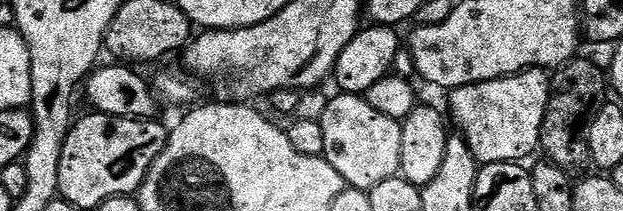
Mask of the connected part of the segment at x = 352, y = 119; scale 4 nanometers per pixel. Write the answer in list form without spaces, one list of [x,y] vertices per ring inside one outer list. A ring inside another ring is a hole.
[[[338,94],[338,97],[320,113],[320,119],[324,130],[324,158],[349,187],[369,190],[380,182],[399,175],[402,133],[399,121],[380,114],[380,110],[372,110],[367,100],[358,94]]]

